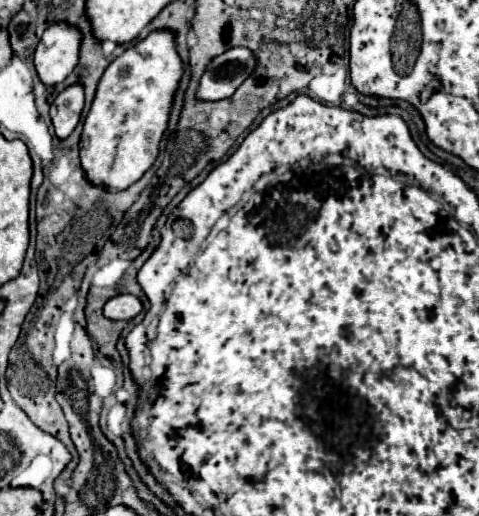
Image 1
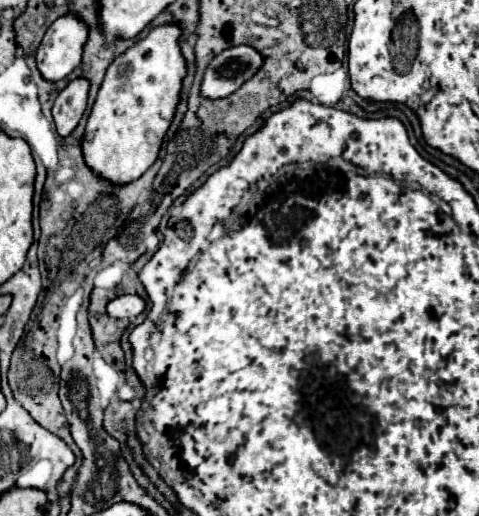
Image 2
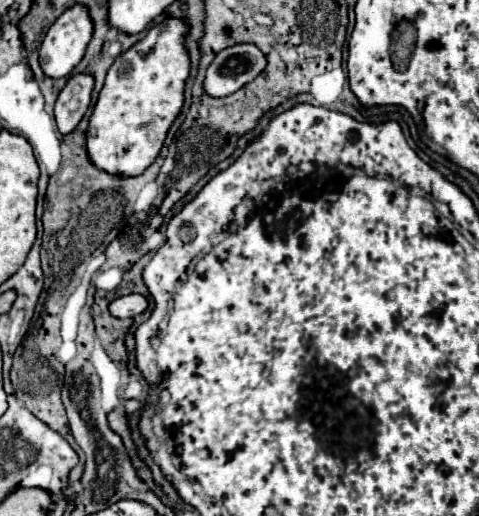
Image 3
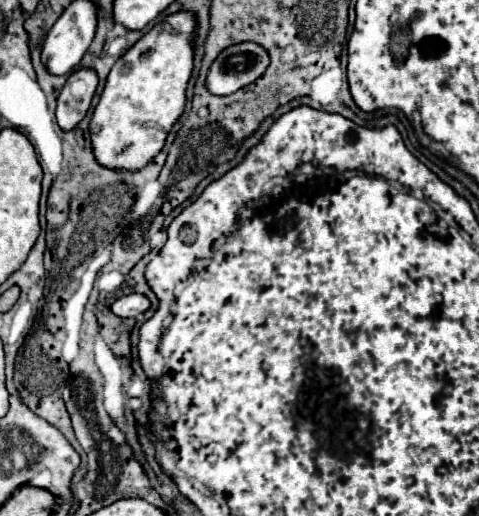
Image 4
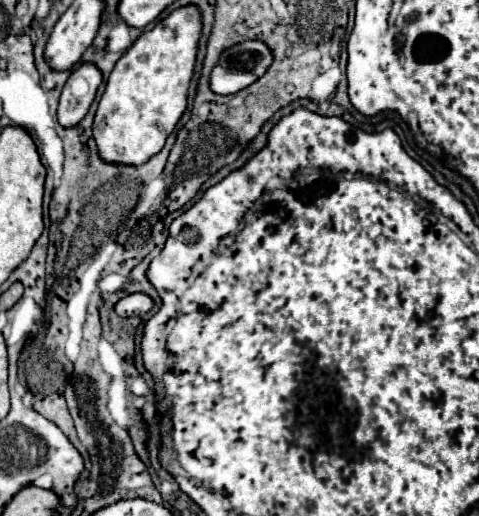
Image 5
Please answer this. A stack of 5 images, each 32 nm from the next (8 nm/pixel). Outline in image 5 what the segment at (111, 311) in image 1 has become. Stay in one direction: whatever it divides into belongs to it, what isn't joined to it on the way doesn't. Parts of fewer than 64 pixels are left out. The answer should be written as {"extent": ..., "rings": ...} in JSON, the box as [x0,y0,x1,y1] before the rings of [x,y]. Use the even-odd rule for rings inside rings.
{"extent":[114,294,152,318],"rings":[[[130,294],[130,296],[124,296],[116,302],[114,310],[118,316],[122,318],[128,318],[128,316],[140,316],[144,312],[148,312],[152,308],[152,300],[146,296],[146,294]]]}

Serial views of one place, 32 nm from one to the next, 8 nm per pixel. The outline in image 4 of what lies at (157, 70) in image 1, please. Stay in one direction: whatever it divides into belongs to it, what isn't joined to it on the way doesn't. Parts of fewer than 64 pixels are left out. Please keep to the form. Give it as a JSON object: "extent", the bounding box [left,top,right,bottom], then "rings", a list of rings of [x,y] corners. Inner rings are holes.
{"extent":[90,16,194,172],"rings":[[[168,16],[166,20],[158,22],[150,32],[142,36],[132,48],[128,48],[112,66],[106,86],[100,94],[98,106],[94,108],[92,120],[90,120],[90,146],[96,162],[110,170],[126,170],[126,172],[138,172],[146,164],[154,160],[154,156],[162,150],[166,136],[174,122],[180,118],[186,106],[186,86],[192,74],[192,40],[194,40],[194,28],[192,16]]]}

